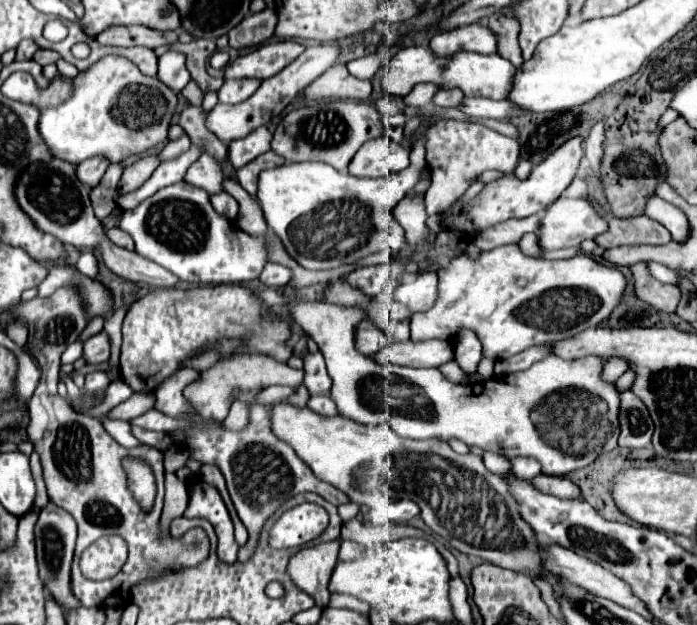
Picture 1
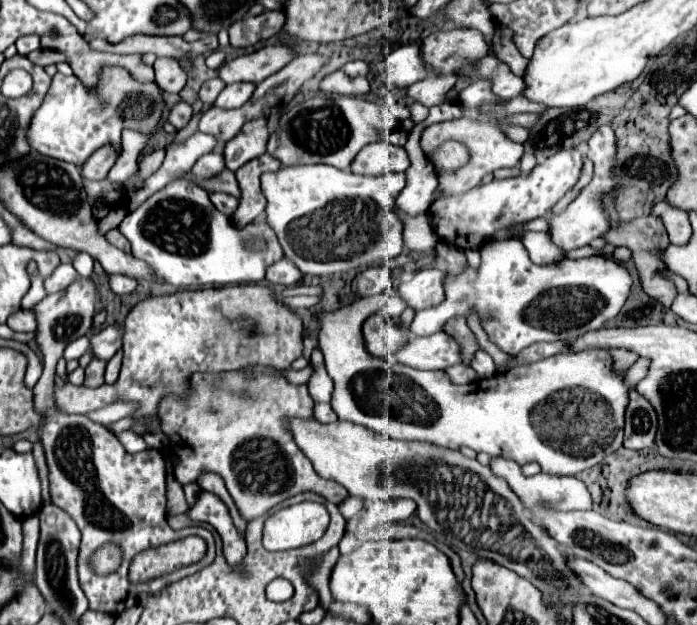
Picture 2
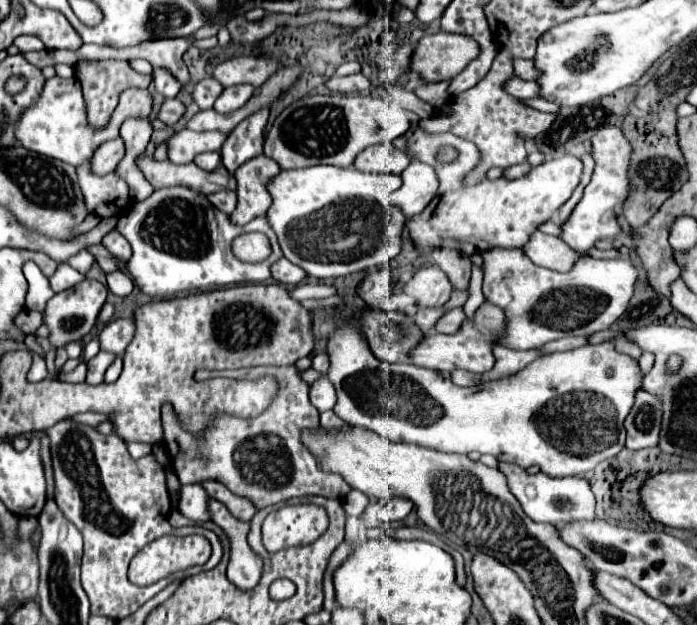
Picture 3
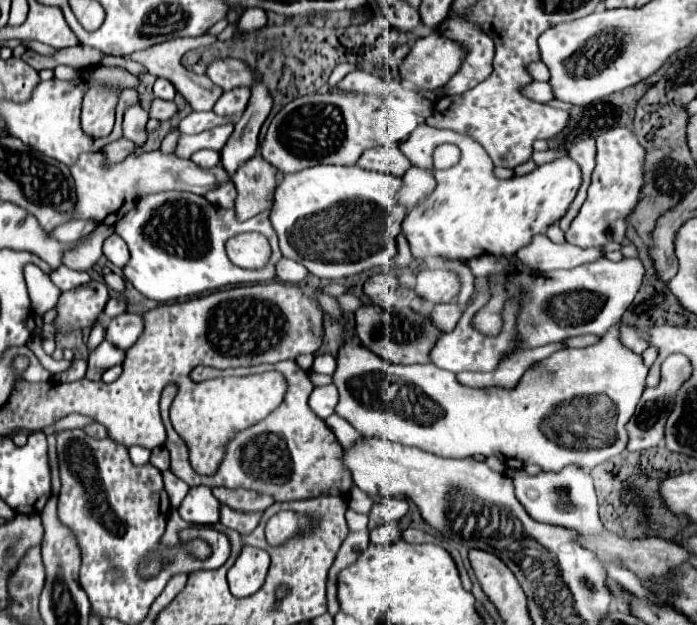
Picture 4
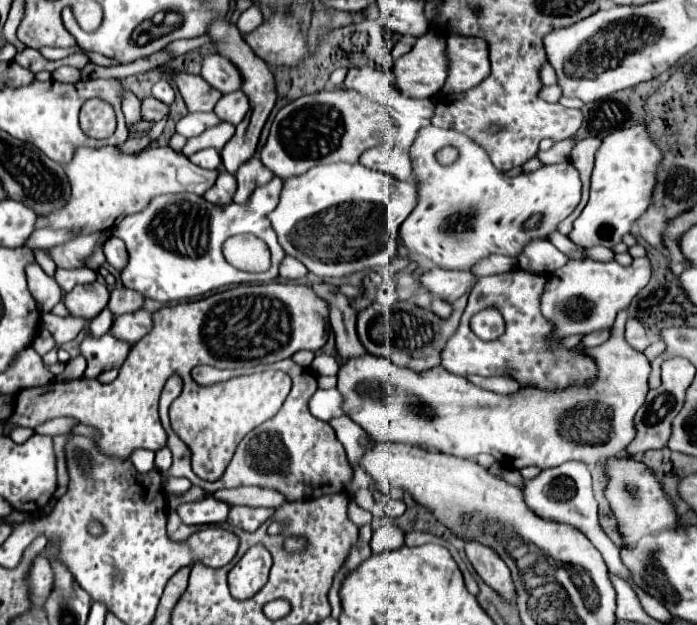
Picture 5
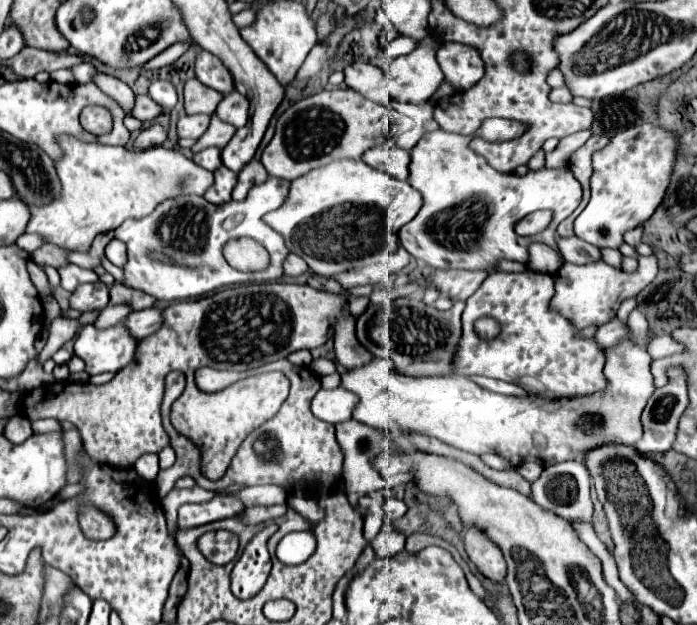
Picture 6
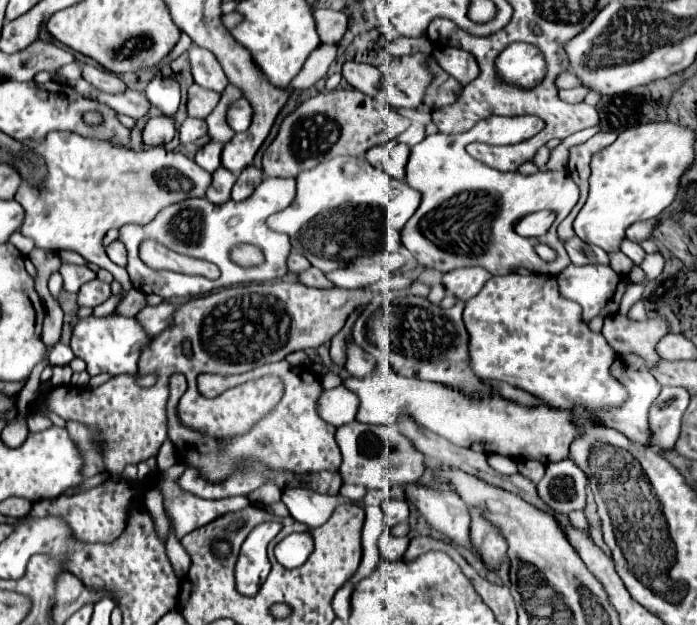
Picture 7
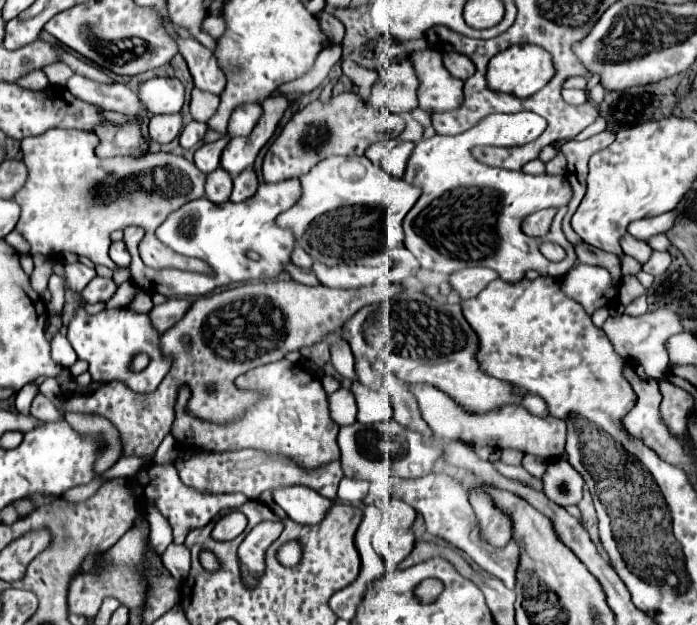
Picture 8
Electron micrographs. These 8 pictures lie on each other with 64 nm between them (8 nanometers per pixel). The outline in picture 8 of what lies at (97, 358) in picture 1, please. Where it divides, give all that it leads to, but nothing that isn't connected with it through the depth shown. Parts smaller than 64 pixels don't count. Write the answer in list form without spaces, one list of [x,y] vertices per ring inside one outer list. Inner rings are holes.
[[[172,298],[172,300],[166,300],[164,304],[160,306],[154,306],[148,316],[150,316],[150,322],[152,326],[156,326],[156,330],[162,334],[166,332],[168,328],[172,328],[182,316],[184,312],[188,310],[190,302],[188,300],[178,300],[178,298]]]

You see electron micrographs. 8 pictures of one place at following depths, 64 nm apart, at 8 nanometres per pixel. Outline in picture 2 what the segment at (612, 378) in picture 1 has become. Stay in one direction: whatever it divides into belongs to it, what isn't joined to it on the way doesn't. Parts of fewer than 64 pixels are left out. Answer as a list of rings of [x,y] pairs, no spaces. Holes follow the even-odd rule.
[[[612,350],[610,356],[612,356],[612,370],[616,374],[622,374],[638,360],[638,356],[634,352],[628,352],[628,350]]]

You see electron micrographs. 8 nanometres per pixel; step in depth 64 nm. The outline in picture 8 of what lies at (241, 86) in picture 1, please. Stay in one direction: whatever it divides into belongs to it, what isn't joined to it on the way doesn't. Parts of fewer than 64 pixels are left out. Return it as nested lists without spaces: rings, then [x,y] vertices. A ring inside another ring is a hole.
[[[244,104],[244,106],[238,106],[234,112],[232,112],[232,118],[228,122],[228,132],[230,136],[248,136],[254,128],[254,124],[258,122],[262,114],[262,108],[258,104]]]

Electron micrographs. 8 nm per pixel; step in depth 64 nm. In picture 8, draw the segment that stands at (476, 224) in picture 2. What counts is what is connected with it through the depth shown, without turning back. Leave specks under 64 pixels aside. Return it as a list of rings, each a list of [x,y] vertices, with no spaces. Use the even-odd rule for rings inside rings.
[[[534,112],[516,114],[490,114],[480,120],[472,130],[458,136],[432,136],[424,138],[414,146],[408,160],[404,180],[422,190],[416,206],[404,218],[404,246],[416,256],[422,268],[436,270],[442,274],[452,274],[468,266],[486,266],[496,270],[506,282],[518,282],[524,272],[536,270],[540,274],[560,278],[576,264],[576,254],[572,244],[562,234],[560,222],[566,214],[568,202],[572,200],[572,186],[564,176],[532,176],[524,172],[510,172],[502,168],[492,168],[478,162],[470,150],[472,146],[514,146],[528,142],[476,142],[490,138],[514,138],[512,124],[524,124],[524,130],[534,130],[534,124],[546,124],[546,120]],[[554,206],[556,218],[552,230],[544,240],[554,242],[566,250],[562,262],[546,260],[538,246],[540,238],[530,238],[520,230],[526,216]]]

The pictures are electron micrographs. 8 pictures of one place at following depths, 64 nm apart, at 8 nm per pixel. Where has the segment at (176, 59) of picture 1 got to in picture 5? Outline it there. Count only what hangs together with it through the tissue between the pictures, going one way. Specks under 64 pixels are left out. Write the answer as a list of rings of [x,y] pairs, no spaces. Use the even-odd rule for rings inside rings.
[[[162,78],[162,80],[158,80],[158,82],[154,84],[152,96],[158,98],[158,100],[162,100],[164,104],[172,104],[172,102],[174,102],[174,88],[170,86],[170,82],[168,82],[166,78]]]

